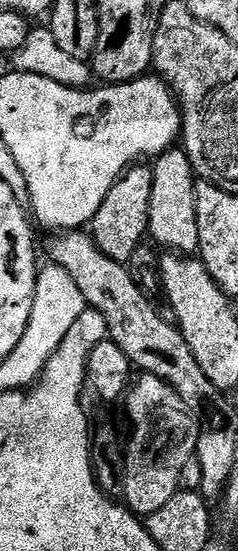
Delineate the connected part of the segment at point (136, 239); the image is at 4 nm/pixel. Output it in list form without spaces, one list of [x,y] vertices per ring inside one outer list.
[[[134,165],[125,170],[123,175],[105,195],[93,219],[90,234],[97,247],[118,263],[127,264],[137,249],[140,241],[147,236],[146,217],[151,205],[152,175],[150,167]]]

